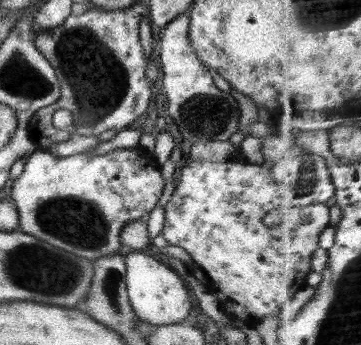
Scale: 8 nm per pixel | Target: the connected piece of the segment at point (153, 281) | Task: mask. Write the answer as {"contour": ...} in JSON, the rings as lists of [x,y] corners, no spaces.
{"contour":[[[133,251],[124,257],[126,263],[126,290],[128,300],[143,322],[155,325],[171,325],[190,322],[195,300],[185,288],[181,277],[169,265],[157,261],[143,251]]]}

